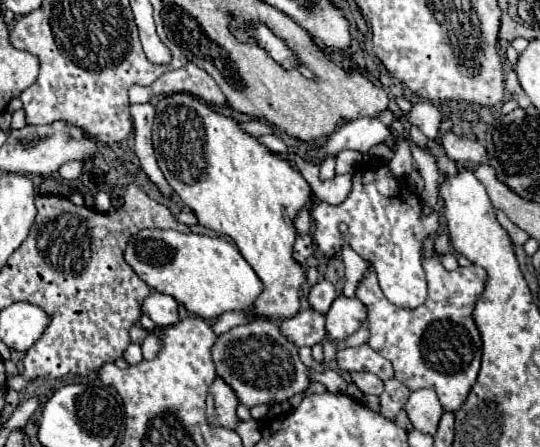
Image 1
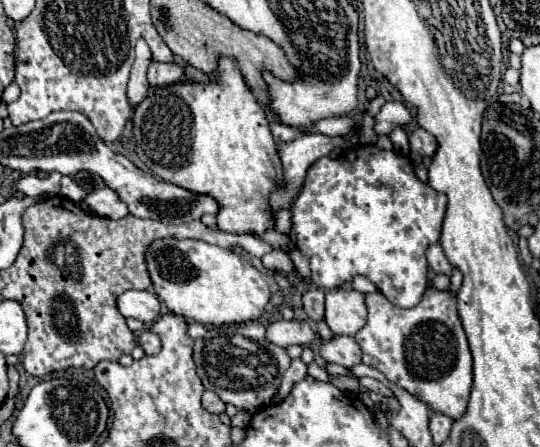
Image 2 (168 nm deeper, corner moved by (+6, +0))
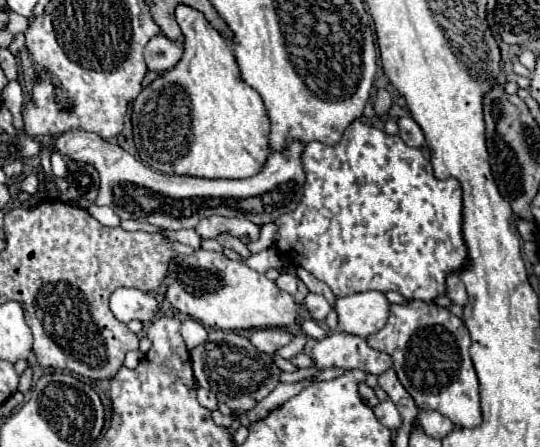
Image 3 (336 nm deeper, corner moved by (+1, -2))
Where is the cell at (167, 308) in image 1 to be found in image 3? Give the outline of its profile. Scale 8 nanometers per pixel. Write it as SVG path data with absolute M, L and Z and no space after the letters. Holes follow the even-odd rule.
M118 288L110 296L110 310L124 324L130 320L150 322L156 318L158 308L158 300L152 294L136 288Z

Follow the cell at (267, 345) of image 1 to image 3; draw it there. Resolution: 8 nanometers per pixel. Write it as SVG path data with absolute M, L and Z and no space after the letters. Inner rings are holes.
M212 330L204 344L190 350L190 356L198 386L214 392L218 402L232 410L252 410L254 404L264 400L280 384L282 370L274 364L274 356L258 352L246 336L236 332Z

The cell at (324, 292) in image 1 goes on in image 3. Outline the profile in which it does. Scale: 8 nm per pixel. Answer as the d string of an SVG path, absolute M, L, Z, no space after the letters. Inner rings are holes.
M308 294L306 296L306 308L310 312L310 316L316 320L316 322L324 322L324 318L328 316L328 312L332 310L332 306L326 302L324 296L320 294Z

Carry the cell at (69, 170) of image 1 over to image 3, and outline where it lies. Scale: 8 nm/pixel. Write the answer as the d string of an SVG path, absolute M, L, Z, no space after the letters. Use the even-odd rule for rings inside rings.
M28 174L28 176L18 184L18 192L36 194L36 192L38 192L38 178L36 178L36 174Z

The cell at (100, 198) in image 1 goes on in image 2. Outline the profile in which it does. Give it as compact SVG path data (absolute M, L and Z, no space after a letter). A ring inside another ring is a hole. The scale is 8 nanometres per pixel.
M69 176L61 178L61 194L73 202L81 202L85 198L85 192L77 186L77 182L73 182Z

